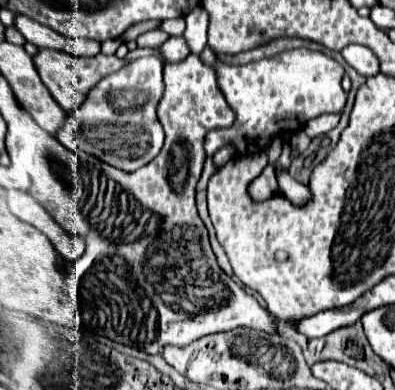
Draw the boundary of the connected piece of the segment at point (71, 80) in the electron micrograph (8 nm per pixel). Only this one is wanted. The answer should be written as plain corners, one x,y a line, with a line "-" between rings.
136,48
122,59
116,55
104,55
104,53
98,53
94,57
74,57
74,55
68,55
68,53
60,53
60,51
38,51
38,55
34,57
34,65
44,81
44,85
48,87
48,91
52,93
52,97
56,99
56,103
62,105
62,109
66,113
72,113
72,109
76,109
78,101
82,101
84,93
88,93
100,79
104,79
106,75
110,75
112,71
118,71
124,65
128,65
130,61
134,61
141,57
156,56
163,64
165,60
156,48

